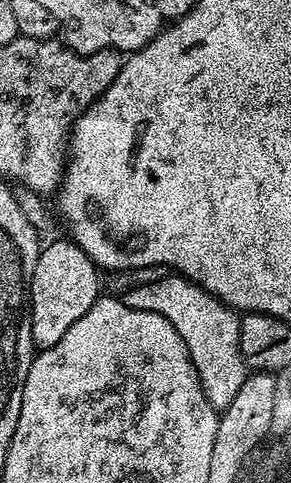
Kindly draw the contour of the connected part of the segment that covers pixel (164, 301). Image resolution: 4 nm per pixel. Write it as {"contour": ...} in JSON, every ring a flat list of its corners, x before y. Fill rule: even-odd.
{"contour":[[175,273,165,274,164,278,153,283,130,287,123,292,122,298,126,305,130,305,130,309,158,313,158,317,166,317,166,321,178,329,178,337,186,341,186,349,212,407,223,409,230,405,230,401,234,401,248,380,250,368,240,348,241,316,233,308,227,307,217,295]]}

